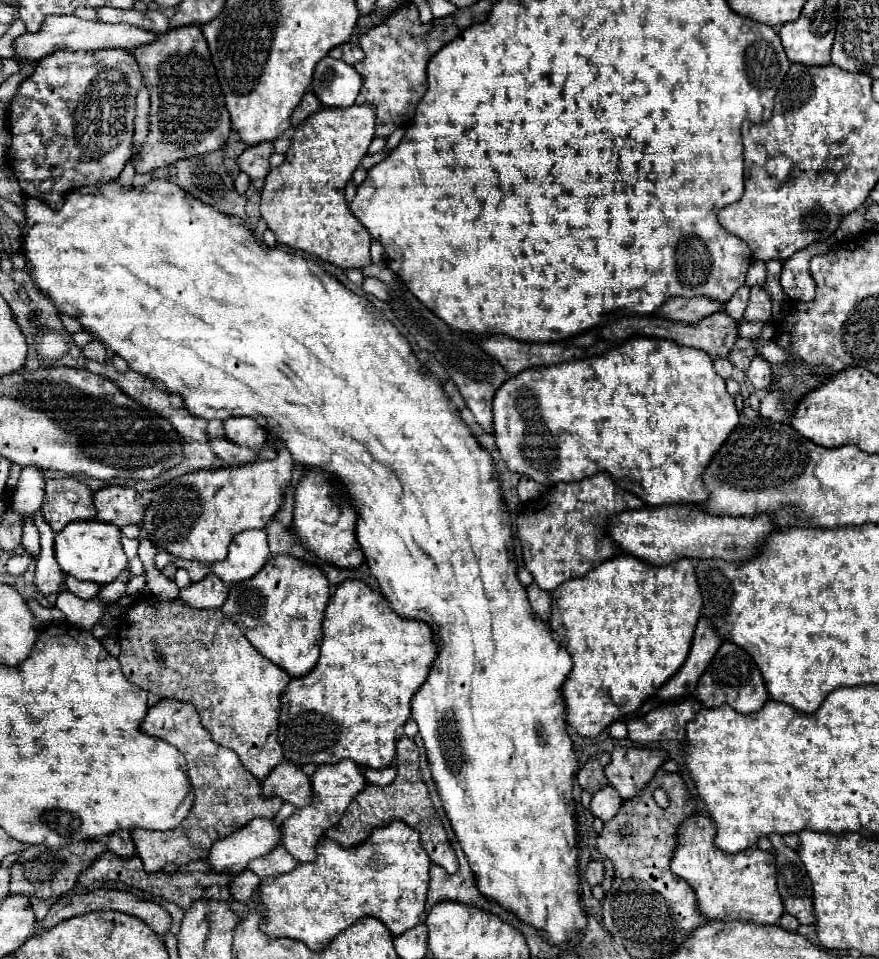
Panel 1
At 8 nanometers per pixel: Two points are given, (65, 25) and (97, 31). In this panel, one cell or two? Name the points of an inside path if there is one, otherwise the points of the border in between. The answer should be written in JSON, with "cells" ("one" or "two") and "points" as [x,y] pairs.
{"cells":"one","points":[[81,26]]}

